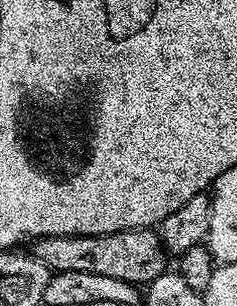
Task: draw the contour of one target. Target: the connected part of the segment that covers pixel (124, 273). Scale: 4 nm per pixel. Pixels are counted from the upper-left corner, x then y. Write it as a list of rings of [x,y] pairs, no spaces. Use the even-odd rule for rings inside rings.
[[[139,227],[136,231],[119,231],[105,235],[55,235],[35,240],[34,254],[42,265],[55,273],[99,273],[101,277],[118,277],[118,281],[147,285],[165,274],[166,252],[155,230]]]

